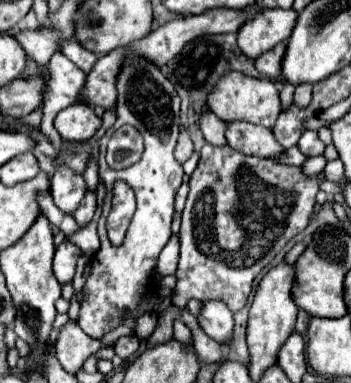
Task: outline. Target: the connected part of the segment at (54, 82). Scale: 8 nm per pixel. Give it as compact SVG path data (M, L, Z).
M56 52L48 64L50 76L48 76L48 90L46 90L46 102L42 106L42 132L50 138L54 148L62 148L66 142L60 138L60 134L54 130L52 120L54 116L70 106L70 104L82 104L82 90L86 84L86 74L78 70L64 54Z

